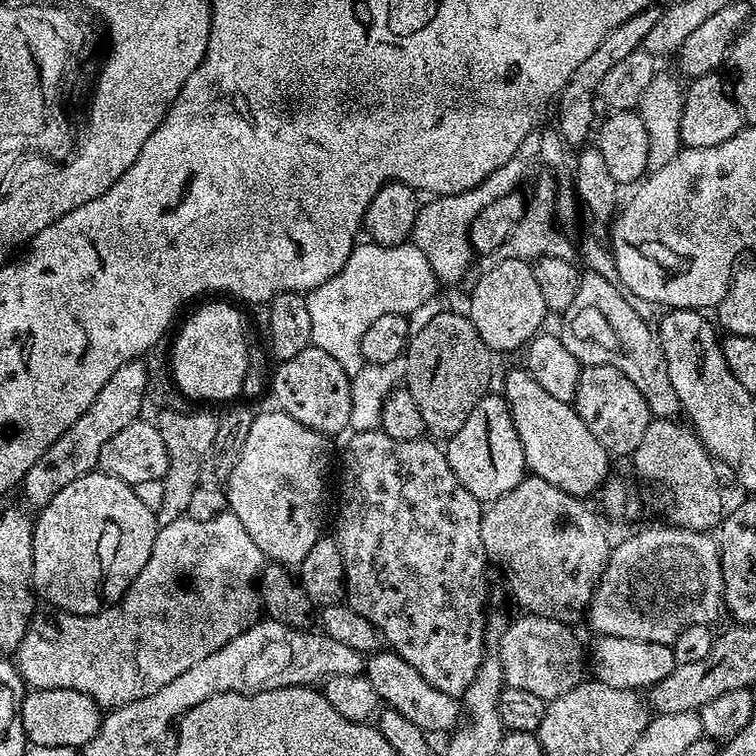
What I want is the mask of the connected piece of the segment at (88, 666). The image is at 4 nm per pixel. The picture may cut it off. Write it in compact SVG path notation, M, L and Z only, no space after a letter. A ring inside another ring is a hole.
M230 510L218 514L218 518L210 518L210 522L194 522L185 518L159 525L154 538L154 550L150 550L150 558L146 561L146 566L142 566L142 574L138 574L138 578L134 578L134 582L128 587L120 601L93 616L75 616L69 612L57 615L56 629L53 630L52 636L43 636L36 630L29 630L24 635L14 653L14 663L20 669L20 677L32 690L37 688L78 690L82 694L94 698L94 702L104 710L126 706L130 702L138 702L138 698L146 698L146 694L154 694L156 691L162 690L162 686L166 686L166 682L178 678L178 674L190 670L190 666L202 662L202 658L214 654L214 650L226 646L226 642L230 642L230 638L238 638L238 634L242 634L251 624L256 623L258 619L258 613L256 613L256 608L258 612L258 577L265 563L266 557L262 554L262 550L258 550L258 546L254 546L254 538L250 538L250 534L246 534L242 522L238 522L238 518Z

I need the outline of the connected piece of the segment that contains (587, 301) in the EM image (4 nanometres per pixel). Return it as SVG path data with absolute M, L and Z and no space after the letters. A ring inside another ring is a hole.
M587 269L581 273L574 300L561 313L560 341L583 367L610 365L622 370L646 398L655 419L675 419L681 413L674 386L671 385L665 354L655 331L626 300L627 295L613 282Z

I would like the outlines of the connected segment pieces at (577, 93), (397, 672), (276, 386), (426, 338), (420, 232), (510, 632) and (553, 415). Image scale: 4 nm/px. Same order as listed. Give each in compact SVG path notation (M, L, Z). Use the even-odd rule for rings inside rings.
M653 6L634 14L634 18L626 18L626 22L622 22L622 26L610 30L610 34L606 34L606 38L602 38L600 45L578 65L578 70L574 70L574 74L570 74L566 86L560 91L554 104L554 112L556 108L554 127L569 146L575 146L575 144L584 146L589 143L594 132L594 125L598 120L594 114L591 100L594 94L599 93L602 74L607 74L610 66L614 66L614 62L643 49L646 34L650 34L650 29L654 27L654 22L658 22L660 13L661 9Z
M381 650L371 653L367 657L363 675L374 686L380 701L387 707L398 710L402 718L410 718L410 722L414 722L414 726L418 726L423 732L448 734L461 723L461 701L457 697L442 694L442 690L434 690L434 686L430 686L430 682L426 682L426 678L422 678L422 674L418 674L418 670L414 670L414 666L410 666L410 662L406 662L406 658L396 652Z
M309 346L302 354L294 354L294 358L279 361L270 376L270 396L276 399L275 407L285 412L290 418L302 422L315 432L331 434L345 431L350 422L350 386L352 381L326 354L326 350Z
M449 310L419 325L408 337L408 347L403 354L403 387L418 402L425 433L437 441L446 442L470 418L470 410L478 406L480 399L489 395L492 384L492 360L494 354L478 338L467 315L460 316Z
M513 158L506 162L494 174L490 174L481 184L474 186L469 192L459 192L449 196L438 196L421 203L420 213L414 218L414 226L410 237L411 243L426 256L426 262L430 262L430 270L434 270L437 281L441 285L456 284L468 272L472 264L474 253L472 243L468 235L470 226L494 198L502 198L506 194L517 191L520 184L519 159Z
M520 614L500 634L498 655L507 687L538 694L545 702L574 690L586 676L586 648L567 624L554 618Z
M519 367L505 374L502 395L508 402L514 430L518 430L518 438L522 442L527 471L550 482L550 486L558 486L558 490L566 494L588 498L596 487L597 491L609 479L610 453L598 438L594 438L594 434L590 434L586 422L578 418L572 404L550 398L550 394L546 394L546 390L542 390L542 386L529 376L527 367Z

